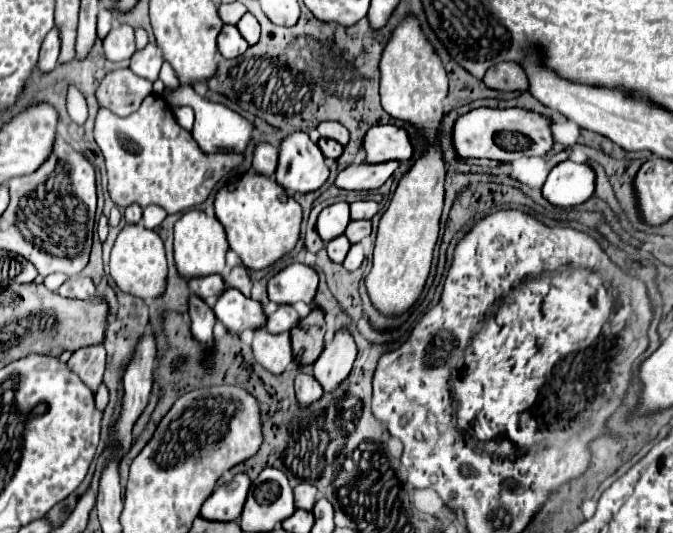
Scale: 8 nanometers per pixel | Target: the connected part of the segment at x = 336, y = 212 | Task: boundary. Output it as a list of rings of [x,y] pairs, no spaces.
[[[334,203],[334,205],[328,205],[320,211],[318,221],[316,221],[316,231],[322,237],[322,241],[328,243],[334,237],[342,235],[348,223],[350,223],[348,203]]]

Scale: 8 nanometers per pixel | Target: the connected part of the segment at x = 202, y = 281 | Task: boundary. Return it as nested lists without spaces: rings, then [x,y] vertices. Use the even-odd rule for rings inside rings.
[[[210,275],[210,277],[198,277],[198,279],[190,279],[188,287],[194,295],[208,299],[208,297],[220,297],[226,291],[226,285],[222,281],[220,275]]]

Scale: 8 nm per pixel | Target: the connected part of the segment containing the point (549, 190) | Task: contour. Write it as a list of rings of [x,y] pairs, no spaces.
[[[572,161],[558,163],[542,187],[542,195],[556,207],[574,207],[588,201],[594,193],[594,171]]]

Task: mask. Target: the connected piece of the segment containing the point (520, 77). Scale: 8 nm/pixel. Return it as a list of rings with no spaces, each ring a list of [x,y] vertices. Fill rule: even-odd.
[[[496,63],[496,65],[492,65],[484,75],[484,83],[492,89],[504,89],[504,91],[528,87],[528,79],[526,79],[526,75],[518,63]]]

